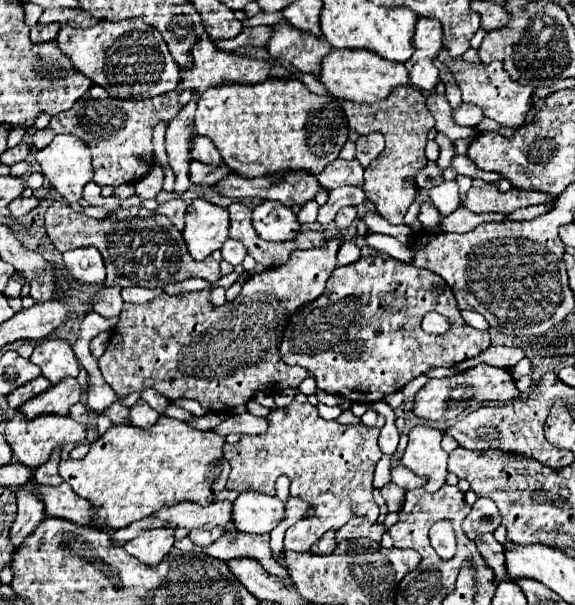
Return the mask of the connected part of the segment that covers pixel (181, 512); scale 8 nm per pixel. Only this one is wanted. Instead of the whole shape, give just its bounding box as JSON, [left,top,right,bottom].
[109,501,237,547]

